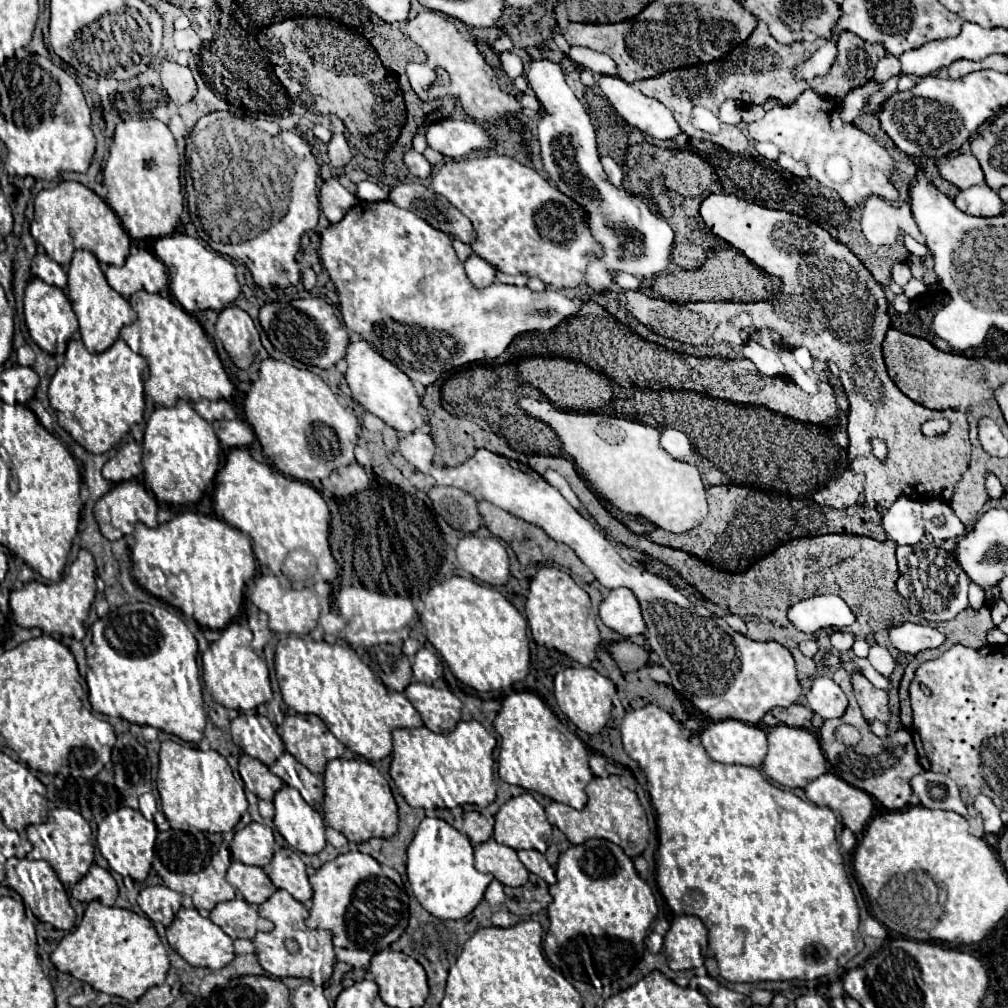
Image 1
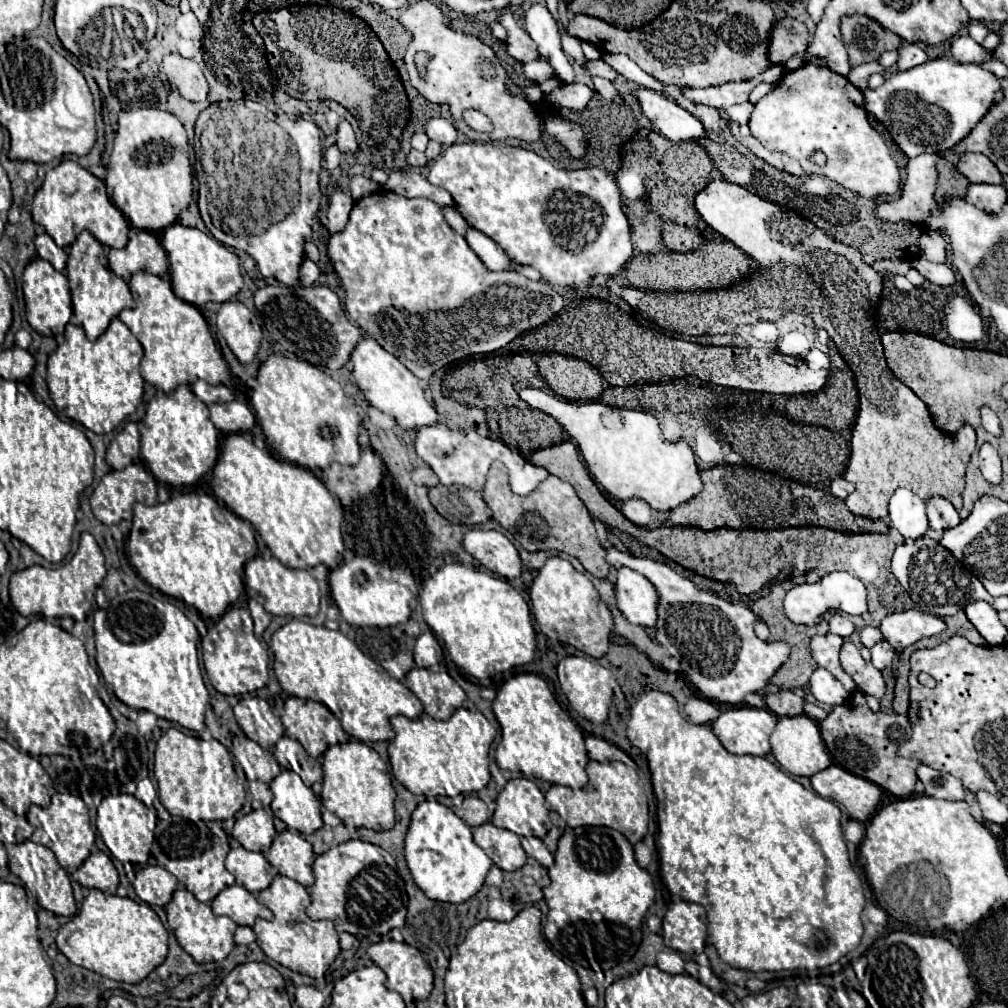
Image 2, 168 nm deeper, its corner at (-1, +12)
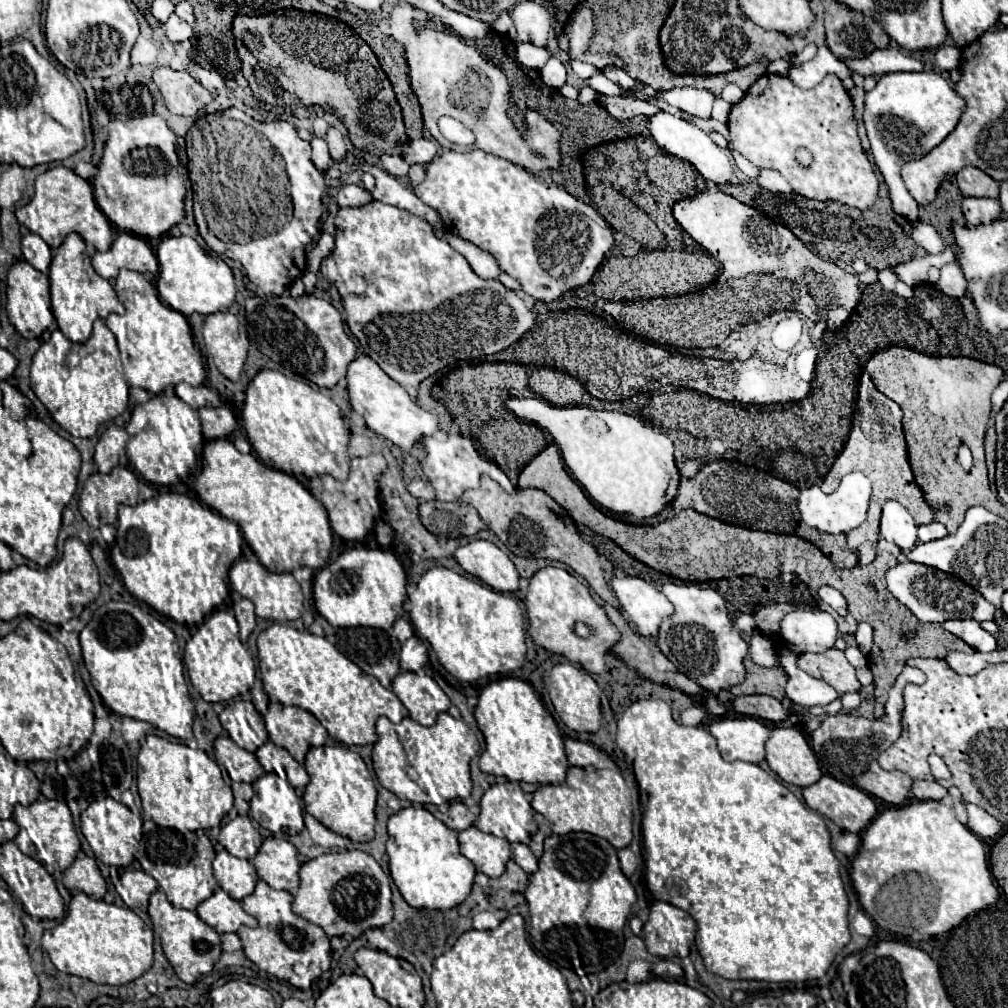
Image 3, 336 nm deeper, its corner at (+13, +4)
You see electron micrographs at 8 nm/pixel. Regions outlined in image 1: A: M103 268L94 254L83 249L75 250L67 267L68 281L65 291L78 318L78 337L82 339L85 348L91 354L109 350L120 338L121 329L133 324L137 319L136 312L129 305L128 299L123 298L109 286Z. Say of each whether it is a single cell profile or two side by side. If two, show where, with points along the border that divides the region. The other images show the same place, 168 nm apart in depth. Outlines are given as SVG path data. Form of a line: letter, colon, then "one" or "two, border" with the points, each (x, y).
A: one

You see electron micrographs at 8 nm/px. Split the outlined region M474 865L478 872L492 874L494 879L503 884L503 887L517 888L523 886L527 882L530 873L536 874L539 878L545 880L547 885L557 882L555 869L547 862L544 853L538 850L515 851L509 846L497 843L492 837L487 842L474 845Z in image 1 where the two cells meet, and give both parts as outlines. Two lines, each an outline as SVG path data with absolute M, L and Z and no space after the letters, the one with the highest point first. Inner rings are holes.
M492 837L487 842L474 845L474 865L478 872L492 874L503 887L523 886L530 874L520 863L517 851L497 843Z
M518 850L517 854L524 868L527 868L527 871L545 880L547 885L552 885L557 882L555 869L547 862L544 853L538 850Z

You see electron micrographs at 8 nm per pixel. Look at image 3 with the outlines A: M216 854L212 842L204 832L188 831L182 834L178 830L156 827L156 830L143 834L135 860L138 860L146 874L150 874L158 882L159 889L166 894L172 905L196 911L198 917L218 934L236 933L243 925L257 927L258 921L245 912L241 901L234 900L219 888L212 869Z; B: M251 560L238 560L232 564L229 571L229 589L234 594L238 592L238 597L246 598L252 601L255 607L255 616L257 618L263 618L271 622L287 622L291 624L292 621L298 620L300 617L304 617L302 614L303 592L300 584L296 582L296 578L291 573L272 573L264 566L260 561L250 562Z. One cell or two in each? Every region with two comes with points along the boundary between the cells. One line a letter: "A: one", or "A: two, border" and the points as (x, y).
A: two, border (218, 887), (206, 898), (195, 910)
B: one

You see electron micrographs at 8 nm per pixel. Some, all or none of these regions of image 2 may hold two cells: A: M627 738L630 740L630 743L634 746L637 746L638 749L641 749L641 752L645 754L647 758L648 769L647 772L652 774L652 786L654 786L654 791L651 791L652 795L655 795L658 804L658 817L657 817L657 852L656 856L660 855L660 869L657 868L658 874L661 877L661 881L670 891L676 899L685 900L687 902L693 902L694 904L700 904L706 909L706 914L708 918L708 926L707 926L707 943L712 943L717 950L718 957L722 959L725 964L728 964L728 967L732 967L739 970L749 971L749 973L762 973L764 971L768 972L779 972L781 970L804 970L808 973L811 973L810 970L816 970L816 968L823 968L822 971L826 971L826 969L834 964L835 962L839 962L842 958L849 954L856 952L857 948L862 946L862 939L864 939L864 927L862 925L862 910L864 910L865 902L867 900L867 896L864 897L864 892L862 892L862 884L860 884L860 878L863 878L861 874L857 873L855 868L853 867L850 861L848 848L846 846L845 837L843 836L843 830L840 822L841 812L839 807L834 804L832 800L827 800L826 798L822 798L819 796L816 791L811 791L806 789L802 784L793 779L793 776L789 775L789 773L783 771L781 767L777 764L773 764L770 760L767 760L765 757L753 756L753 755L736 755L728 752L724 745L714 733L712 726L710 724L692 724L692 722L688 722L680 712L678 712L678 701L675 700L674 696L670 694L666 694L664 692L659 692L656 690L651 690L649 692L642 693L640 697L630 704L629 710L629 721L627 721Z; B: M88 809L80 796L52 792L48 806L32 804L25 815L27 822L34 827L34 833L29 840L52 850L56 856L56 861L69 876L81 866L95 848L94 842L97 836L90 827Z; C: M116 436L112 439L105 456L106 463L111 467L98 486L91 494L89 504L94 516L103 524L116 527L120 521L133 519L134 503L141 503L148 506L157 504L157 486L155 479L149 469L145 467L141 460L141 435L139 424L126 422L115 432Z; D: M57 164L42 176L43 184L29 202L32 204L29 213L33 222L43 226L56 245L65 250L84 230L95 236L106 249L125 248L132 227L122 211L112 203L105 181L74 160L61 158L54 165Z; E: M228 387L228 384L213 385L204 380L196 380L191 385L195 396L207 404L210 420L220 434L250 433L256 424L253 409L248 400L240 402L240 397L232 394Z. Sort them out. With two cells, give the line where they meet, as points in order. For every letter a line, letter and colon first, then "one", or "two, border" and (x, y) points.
A: one
B: one
C: two, border (140, 461), (130, 463), (119, 469), (111, 469)
D: one
E: two, border (236, 397), (230, 401), (215, 402), (207, 405)

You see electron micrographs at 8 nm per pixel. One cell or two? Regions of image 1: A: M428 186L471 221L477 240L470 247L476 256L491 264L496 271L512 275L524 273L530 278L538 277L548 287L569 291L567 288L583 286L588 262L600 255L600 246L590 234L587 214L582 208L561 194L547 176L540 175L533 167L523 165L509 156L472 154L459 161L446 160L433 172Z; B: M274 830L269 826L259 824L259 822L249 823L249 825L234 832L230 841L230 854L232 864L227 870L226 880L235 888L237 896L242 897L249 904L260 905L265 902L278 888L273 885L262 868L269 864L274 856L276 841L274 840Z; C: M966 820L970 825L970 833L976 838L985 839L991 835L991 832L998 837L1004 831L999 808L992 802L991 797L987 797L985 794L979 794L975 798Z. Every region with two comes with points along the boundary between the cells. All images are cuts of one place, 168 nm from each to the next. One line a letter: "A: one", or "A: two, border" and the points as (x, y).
A: one
B: two, border (232, 861), (241, 861), (249, 865), (258, 866), (261, 869)
C: two, border (972, 809), (982, 817), (983, 830), (987, 835)

